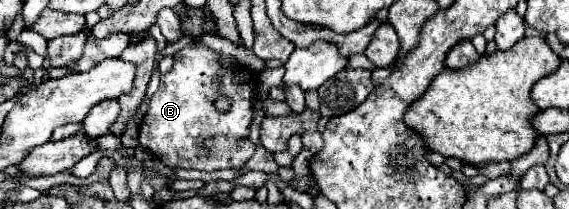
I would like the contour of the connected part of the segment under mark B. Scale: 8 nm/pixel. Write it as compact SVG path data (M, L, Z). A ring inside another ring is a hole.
M190 43L188 47L180 49L174 55L174 67L160 77L160 87L150 99L148 113L140 125L140 143L150 149L166 167L182 167L182 169L204 169L204 171L216 171L216 169L240 169L248 163L248 159L254 155L256 145L248 141L250 125L254 121L254 75L250 69L226 69L220 65L220 55L212 49L208 49L204 43ZM222 77L222 85L216 87L214 79ZM218 93L224 93L232 99L232 107L228 113L218 113L214 107L214 99Z

